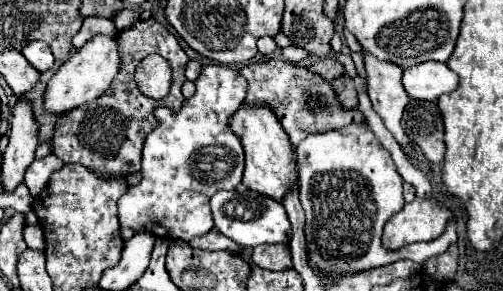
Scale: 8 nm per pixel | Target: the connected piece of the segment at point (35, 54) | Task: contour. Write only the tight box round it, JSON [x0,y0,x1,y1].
[21,41,55,73]

